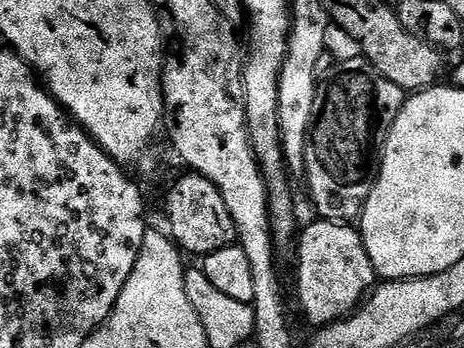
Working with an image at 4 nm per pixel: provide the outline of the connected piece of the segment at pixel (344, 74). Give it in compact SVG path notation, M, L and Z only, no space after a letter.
M364 59L334 64L333 69L318 84L315 111L311 115L309 138L305 144L305 181L309 185L309 197L317 208L316 216L320 220L347 225L360 218L381 170L385 140L389 138L391 127L406 100L406 90L391 83L391 79L379 75L379 71L375 71Z

